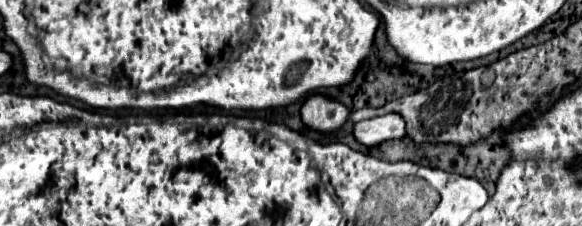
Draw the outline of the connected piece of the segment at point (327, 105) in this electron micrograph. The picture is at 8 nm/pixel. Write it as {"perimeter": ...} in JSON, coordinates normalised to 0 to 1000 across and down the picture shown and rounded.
{"perimeter":[[[536,416],[522,442],[515,504],[526,558],[550,584],[570,584],[595,540],[601,496],[588,451],[577,451],[560,416]]]}

